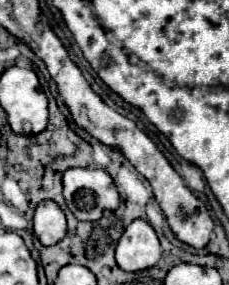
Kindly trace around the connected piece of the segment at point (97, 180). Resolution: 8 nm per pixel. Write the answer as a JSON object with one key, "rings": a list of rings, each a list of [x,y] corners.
{"rings":[[[69,168],[63,172],[63,198],[75,218],[95,222],[103,210],[117,210],[119,194],[101,168]]]}

